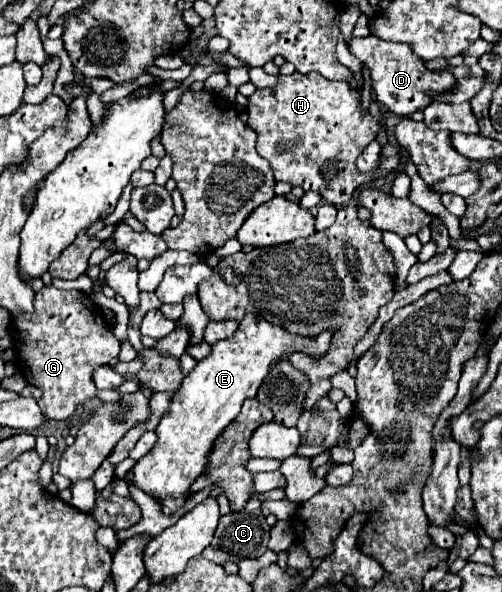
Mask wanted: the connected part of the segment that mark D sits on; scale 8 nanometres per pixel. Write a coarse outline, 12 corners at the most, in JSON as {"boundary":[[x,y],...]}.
{"boundary":[[374,35],[348,49],[370,69],[378,103],[406,117],[454,75]]}

